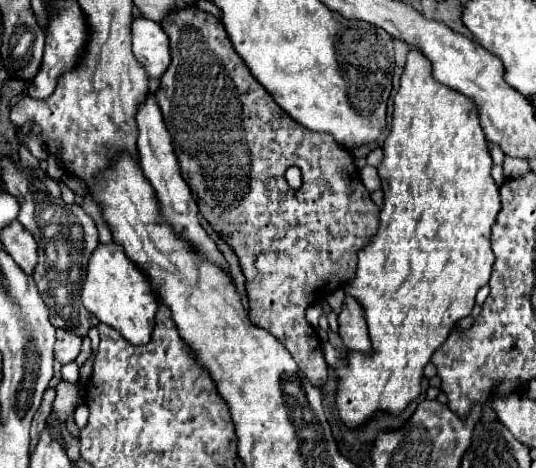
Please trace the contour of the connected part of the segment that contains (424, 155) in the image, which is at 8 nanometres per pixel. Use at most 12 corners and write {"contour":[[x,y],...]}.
{"contour":[[415,48],[323,344],[349,428],[403,414],[489,282],[499,186],[475,106]]}

